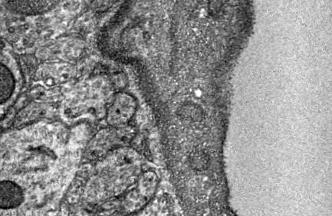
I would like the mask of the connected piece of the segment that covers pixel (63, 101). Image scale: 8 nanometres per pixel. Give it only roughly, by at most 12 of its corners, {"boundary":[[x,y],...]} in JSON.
{"boundary":[[105,72],[63,86],[57,119],[104,124],[116,90]]}

